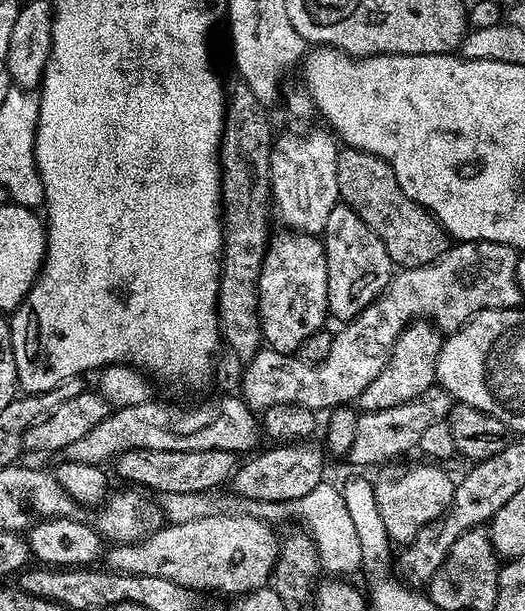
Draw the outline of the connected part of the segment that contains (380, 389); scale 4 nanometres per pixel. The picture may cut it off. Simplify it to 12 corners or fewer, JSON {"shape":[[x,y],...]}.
{"shape":[[428,321],[402,329],[384,369],[355,400],[395,409],[437,379],[443,335]]}

